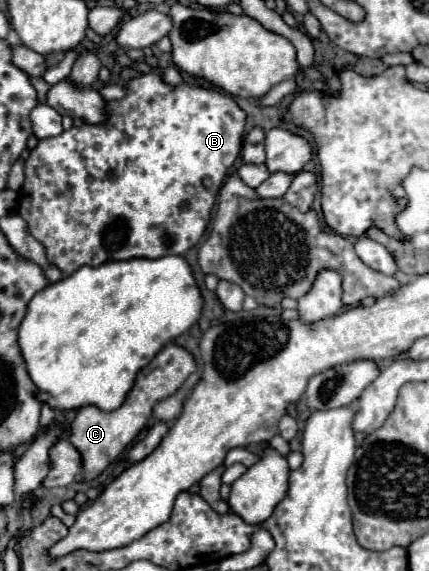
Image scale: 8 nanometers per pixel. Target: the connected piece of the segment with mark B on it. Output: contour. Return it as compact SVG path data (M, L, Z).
M143 73L139 77L129 79L127 91L123 99L109 101L105 105L107 119L101 125L89 125L83 123L81 127L71 127L69 131L63 131L57 137L47 137L41 139L39 145L31 151L29 159L25 161L25 183L19 191L19 215L27 221L31 235L41 241L47 249L49 263L57 265L63 271L63 277L71 275L83 265L89 267L99 267L109 259L133 259L133 257L147 257L147 259L159 259L165 255L183 255L189 251L197 241L203 237L205 227L211 217L211 209L215 205L219 187L229 171L229 167L235 163L239 151L241 151L241 141L245 133L245 111L237 105L237 101L231 95L225 95L215 89L207 89L201 85L169 85L163 81L161 75L157 73Z

